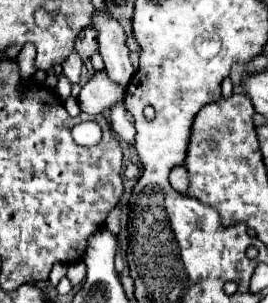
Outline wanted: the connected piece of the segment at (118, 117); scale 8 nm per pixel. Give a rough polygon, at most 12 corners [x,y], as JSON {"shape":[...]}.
{"shape":[[118,103],[110,109],[112,129],[128,143],[136,135],[134,119]]}

